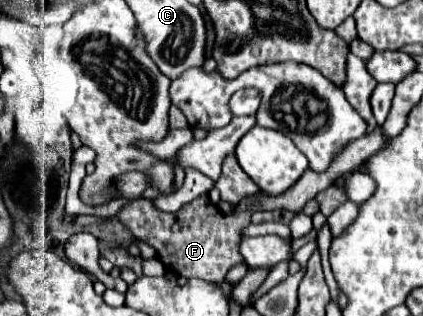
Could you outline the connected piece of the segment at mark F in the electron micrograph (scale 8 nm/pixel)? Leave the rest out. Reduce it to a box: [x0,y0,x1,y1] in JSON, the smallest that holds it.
[116,126,388,284]

